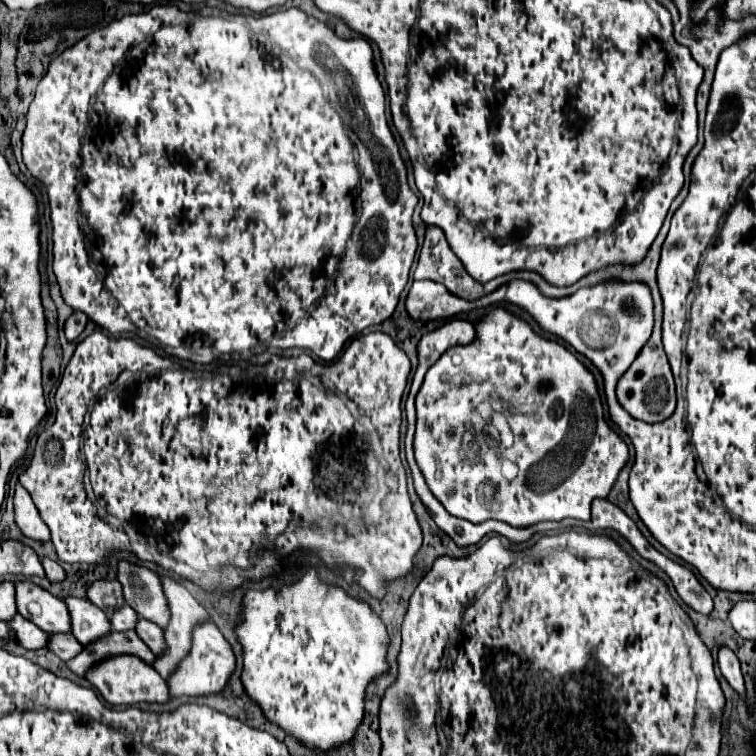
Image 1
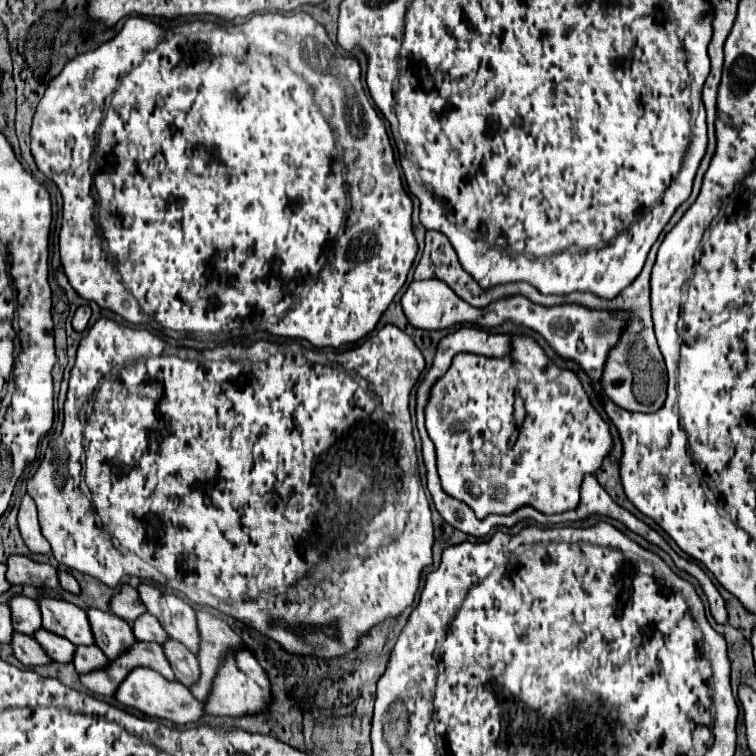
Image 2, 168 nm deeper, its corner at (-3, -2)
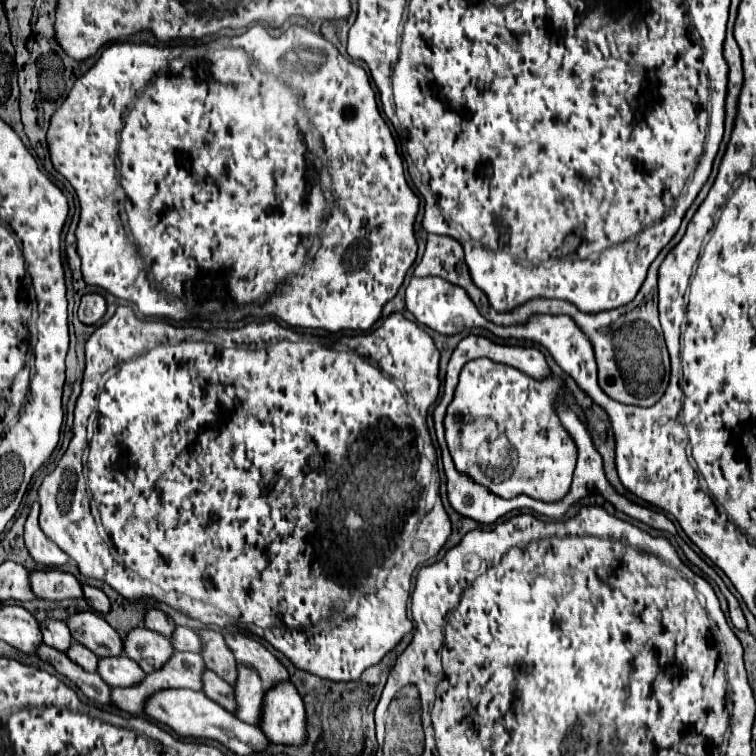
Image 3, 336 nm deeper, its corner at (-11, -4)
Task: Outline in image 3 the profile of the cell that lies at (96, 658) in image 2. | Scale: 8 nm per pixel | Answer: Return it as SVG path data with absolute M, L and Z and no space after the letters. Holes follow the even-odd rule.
M126 655L100 659L98 673L110 687L134 687L136 683L142 683L146 675L140 665Z

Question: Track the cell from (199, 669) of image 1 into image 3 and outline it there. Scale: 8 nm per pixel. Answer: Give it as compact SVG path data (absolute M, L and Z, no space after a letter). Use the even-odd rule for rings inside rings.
M278 683L264 697L260 729L276 745L304 745L306 711L304 701L292 683Z

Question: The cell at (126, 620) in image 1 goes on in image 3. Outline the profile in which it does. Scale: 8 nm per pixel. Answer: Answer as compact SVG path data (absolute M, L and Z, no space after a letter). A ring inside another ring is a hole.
M176 627L174 635L172 635L172 647L174 647L176 651L192 651L192 653L200 653L200 651L202 651L202 641L200 641L198 633L194 633L192 629Z

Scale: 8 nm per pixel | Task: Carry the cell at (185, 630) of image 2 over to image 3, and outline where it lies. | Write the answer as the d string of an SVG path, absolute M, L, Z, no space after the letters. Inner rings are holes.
M202 629L196 631L202 639L202 657L204 663L210 671L214 671L216 675L220 675L226 683L236 683L236 659L232 655L232 651L228 649L228 645L224 643L222 633L216 633L212 629Z

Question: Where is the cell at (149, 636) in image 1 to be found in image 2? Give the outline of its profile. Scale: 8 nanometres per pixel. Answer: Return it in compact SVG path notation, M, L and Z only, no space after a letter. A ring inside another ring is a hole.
M168 639L164 641L162 649L164 649L164 655L168 657L168 663L172 665L176 681L184 683L186 687L192 685L198 679L200 669L198 669L196 657L186 649L186 645L180 645L180 641L176 639Z

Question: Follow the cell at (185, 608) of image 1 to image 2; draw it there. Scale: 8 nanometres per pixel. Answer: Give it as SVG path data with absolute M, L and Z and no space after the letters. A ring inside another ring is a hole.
M196 611L196 621L198 621L198 633L200 633L200 645L198 645L198 663L200 663L200 677L196 683L190 685L190 691L196 699L204 701L212 677L218 669L220 657L224 649L238 645L244 647L240 637L230 629L230 625L218 617L214 617L210 611Z

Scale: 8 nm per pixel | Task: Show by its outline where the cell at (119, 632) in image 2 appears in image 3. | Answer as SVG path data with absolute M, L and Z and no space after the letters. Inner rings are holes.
M138 627L126 633L124 653L130 659L136 659L136 663L146 673L152 673L152 671L160 671L160 667L168 663L168 659L174 655L174 649L172 649L172 643L160 633Z

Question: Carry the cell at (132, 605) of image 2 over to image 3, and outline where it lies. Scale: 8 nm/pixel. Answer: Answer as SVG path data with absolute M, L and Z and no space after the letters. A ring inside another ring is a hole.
M148 609L146 611L146 617L144 617L144 623L146 623L148 629L164 635L166 639L170 639L172 637L172 631L176 629L176 623L166 613L162 613L158 609Z

